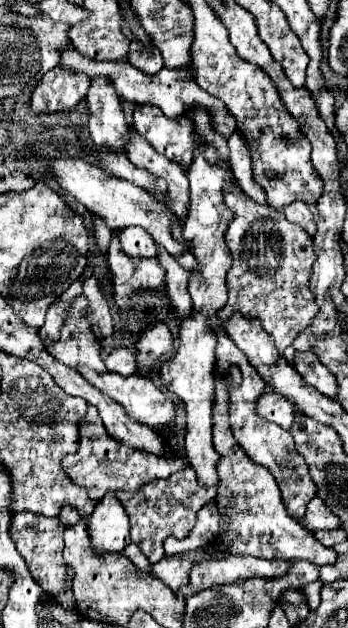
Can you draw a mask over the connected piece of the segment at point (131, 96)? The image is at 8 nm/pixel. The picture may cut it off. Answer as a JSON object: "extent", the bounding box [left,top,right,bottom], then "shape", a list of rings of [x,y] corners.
{"extent":[60,49,236,139],"shape":[[[70,49],[70,53],[62,53],[62,65],[60,67],[66,67],[66,69],[78,71],[78,73],[86,73],[88,77],[104,75],[110,81],[114,81],[114,87],[116,87],[118,95],[122,95],[122,99],[134,101],[134,103],[140,103],[140,105],[160,107],[162,113],[166,117],[170,117],[170,119],[182,117],[192,107],[204,107],[212,115],[212,119],[216,121],[218,133],[224,139],[228,139],[236,131],[236,119],[226,109],[226,105],[222,105],[222,101],[218,101],[216,97],[210,97],[204,89],[198,89],[198,85],[194,83],[194,79],[188,77],[186,69],[166,69],[166,67],[162,67],[156,75],[144,75],[140,69],[132,67],[130,63],[118,63],[118,61],[116,63],[114,61],[100,63],[100,61],[90,61],[88,57],[82,57],[76,49]]]}

